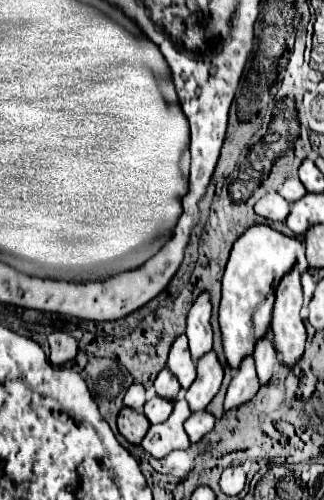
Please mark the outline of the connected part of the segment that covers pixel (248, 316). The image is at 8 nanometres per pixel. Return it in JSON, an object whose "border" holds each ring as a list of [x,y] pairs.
{"border":[[[268,225],[250,227],[234,243],[222,279],[222,299],[218,311],[224,357],[232,373],[238,369],[244,357],[252,355],[256,341],[266,335],[270,327],[276,287],[280,279],[296,265],[298,249],[300,241],[296,237],[286,237],[284,233],[270,229]]]}

